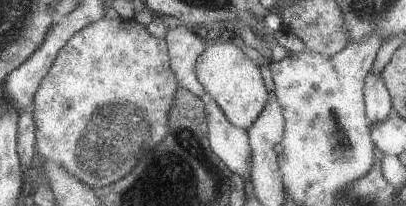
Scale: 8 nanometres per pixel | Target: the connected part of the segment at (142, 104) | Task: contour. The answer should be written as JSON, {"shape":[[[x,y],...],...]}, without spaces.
{"shape":[[[105,16],[67,42],[35,94],[33,112],[39,159],[55,160],[93,189],[115,183],[137,165],[137,159],[143,159],[149,149],[153,151],[165,139],[174,99],[180,89],[166,38],[153,37],[136,20]]]}

